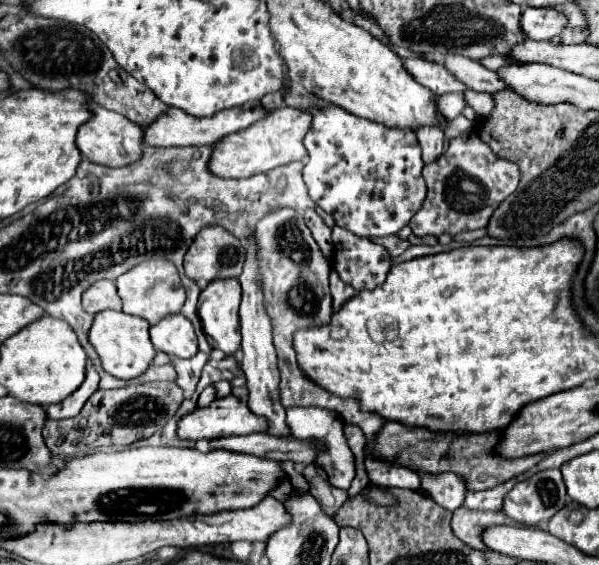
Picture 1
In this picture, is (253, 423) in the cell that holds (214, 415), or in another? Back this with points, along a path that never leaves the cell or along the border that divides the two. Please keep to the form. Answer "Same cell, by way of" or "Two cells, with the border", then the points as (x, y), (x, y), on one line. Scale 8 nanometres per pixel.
Same cell, by way of (213, 422)

